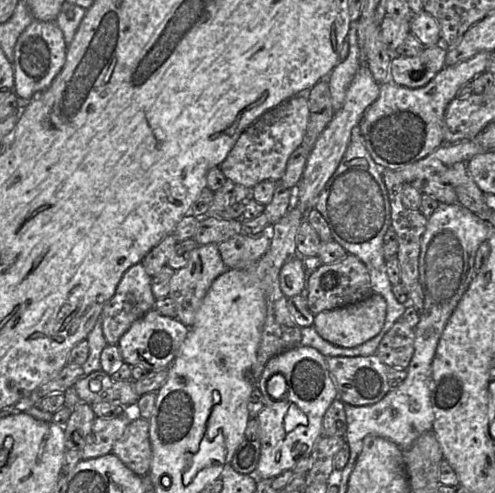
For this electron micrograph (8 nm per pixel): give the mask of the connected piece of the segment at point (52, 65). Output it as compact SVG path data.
M33 20L19 36L14 49L14 92L22 102L29 102L47 89L66 62L67 44L55 22Z

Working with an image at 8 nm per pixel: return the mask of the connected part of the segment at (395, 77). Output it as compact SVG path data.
M440 39L438 45L424 47L416 57L393 57L390 61L391 80L412 89L425 86L445 67L446 52Z

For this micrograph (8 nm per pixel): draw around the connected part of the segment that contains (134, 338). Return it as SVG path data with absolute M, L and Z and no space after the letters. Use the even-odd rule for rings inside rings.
M152 309L130 326L117 345L123 362L129 366L141 366L148 371L161 370L170 367L188 331L189 328L176 318L163 316Z

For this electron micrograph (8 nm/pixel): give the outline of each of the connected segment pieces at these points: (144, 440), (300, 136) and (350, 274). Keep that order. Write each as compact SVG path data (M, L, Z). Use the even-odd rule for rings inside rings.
M132 418L123 435L115 442L111 453L138 476L147 475L152 460L149 420Z
M306 94L294 96L266 112L240 135L221 163L221 172L227 180L247 188L253 188L264 180L279 182L285 173L290 155L304 140L309 117Z
M351 254L336 263L322 264L306 279L305 297L313 315L358 303L373 293L369 270L358 257Z

